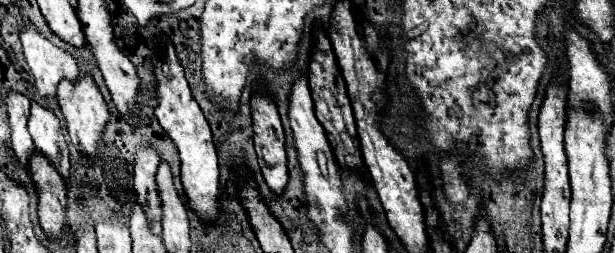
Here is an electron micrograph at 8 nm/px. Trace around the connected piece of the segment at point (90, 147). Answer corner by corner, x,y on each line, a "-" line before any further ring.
81,74
75,80
61,80
59,88
57,88
57,98
59,98
59,106
61,112
67,120
67,130
69,130
69,138
75,144
75,148
87,156
93,156
97,150
97,142
101,136
101,130
105,126
105,122
109,120
109,110
107,104
95,84
95,80
91,78
91,74

